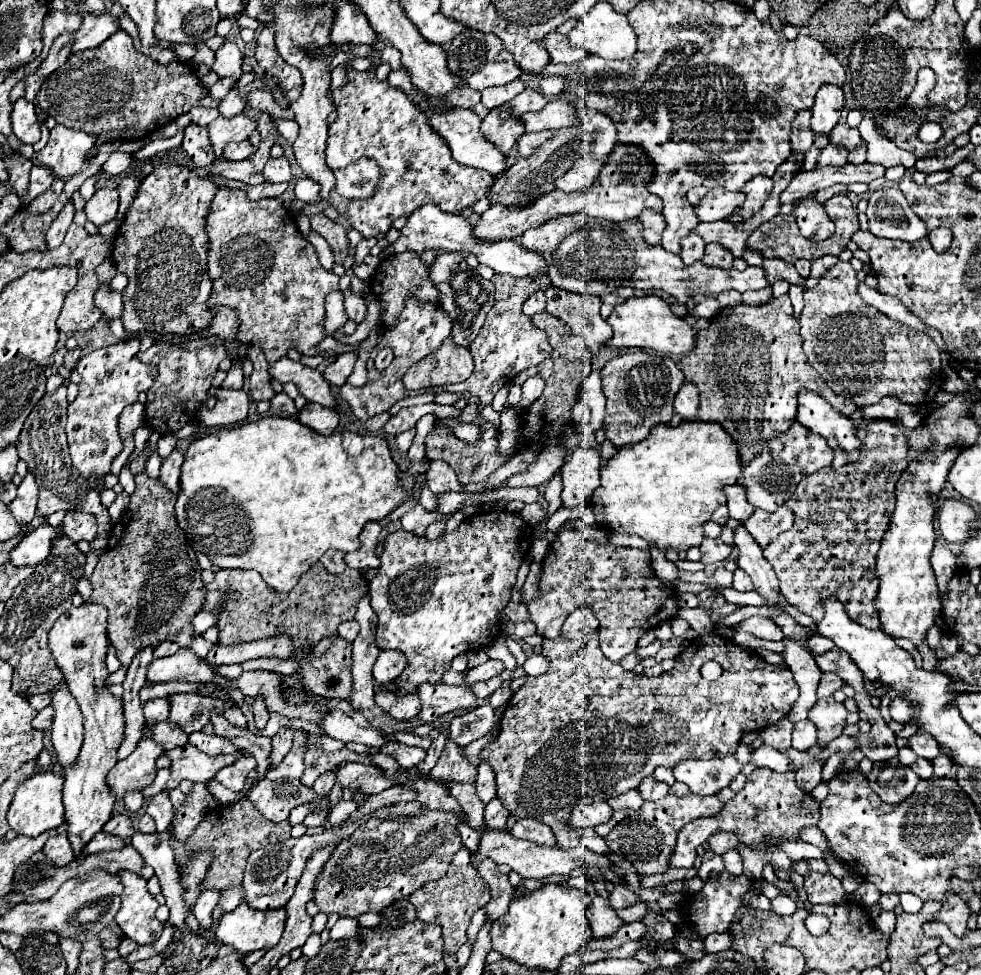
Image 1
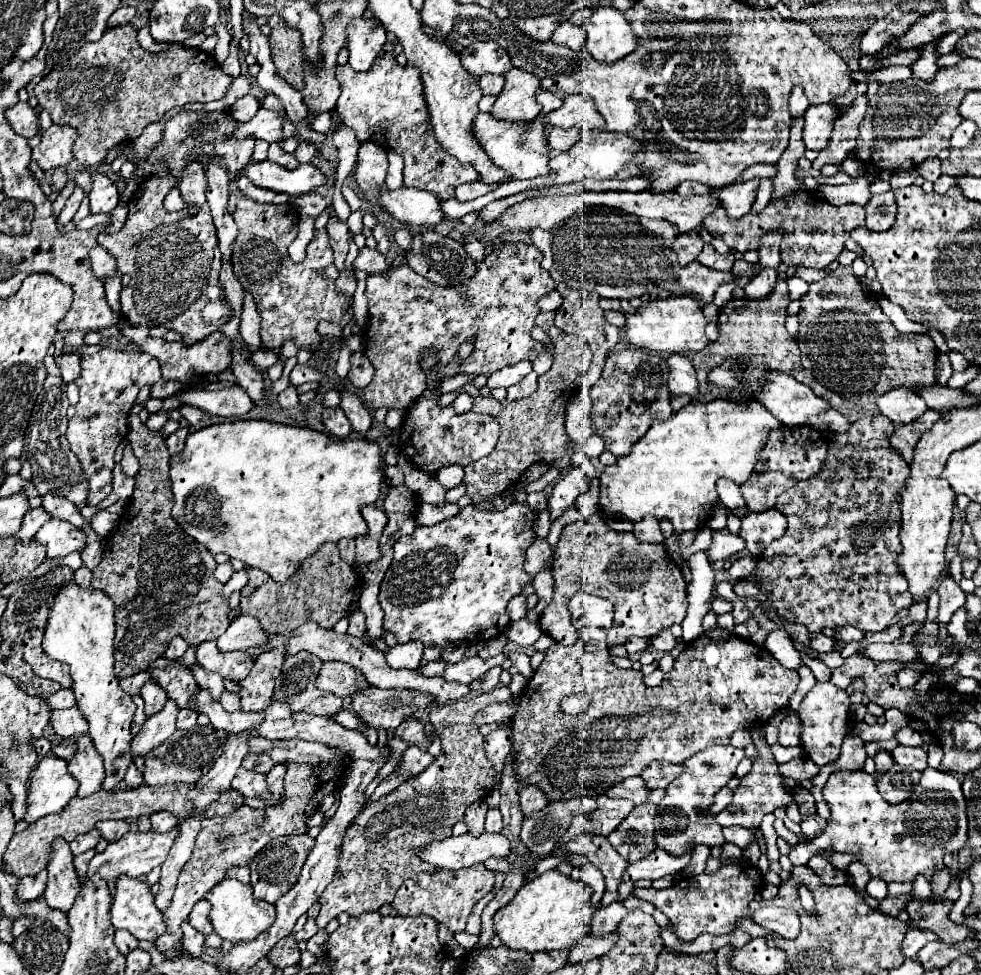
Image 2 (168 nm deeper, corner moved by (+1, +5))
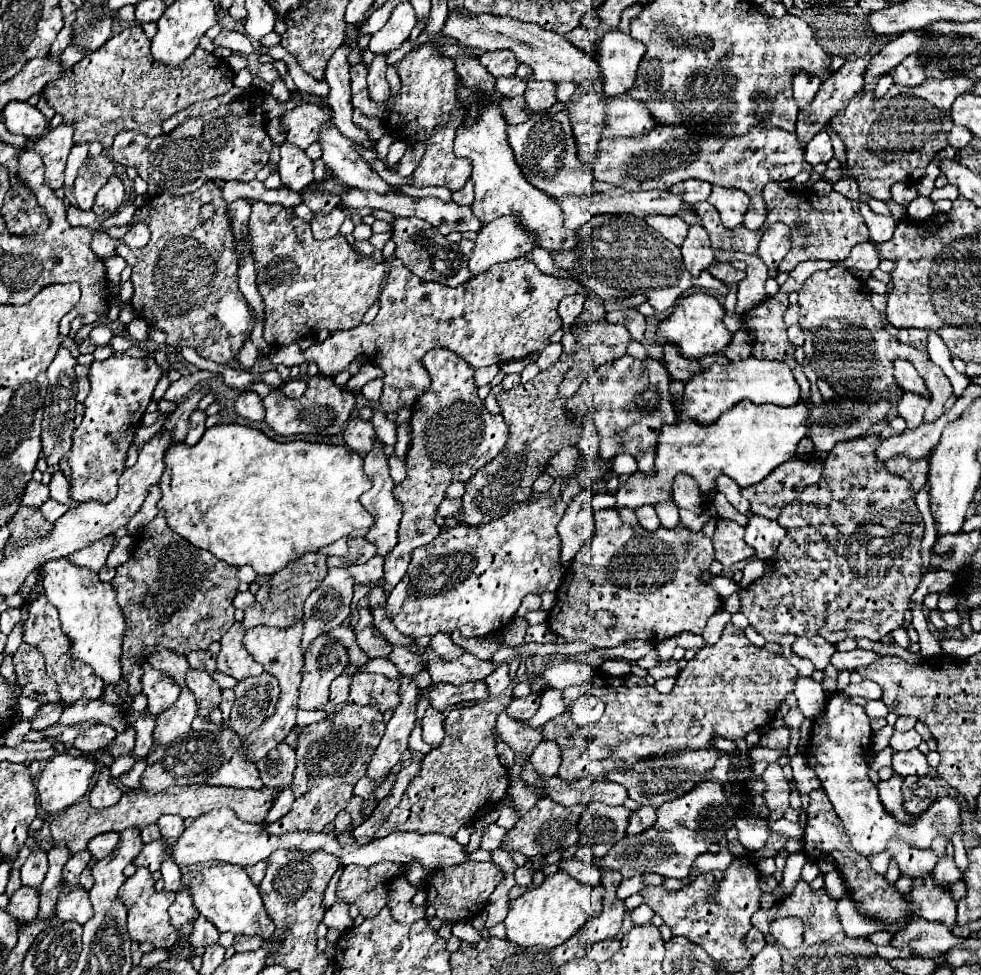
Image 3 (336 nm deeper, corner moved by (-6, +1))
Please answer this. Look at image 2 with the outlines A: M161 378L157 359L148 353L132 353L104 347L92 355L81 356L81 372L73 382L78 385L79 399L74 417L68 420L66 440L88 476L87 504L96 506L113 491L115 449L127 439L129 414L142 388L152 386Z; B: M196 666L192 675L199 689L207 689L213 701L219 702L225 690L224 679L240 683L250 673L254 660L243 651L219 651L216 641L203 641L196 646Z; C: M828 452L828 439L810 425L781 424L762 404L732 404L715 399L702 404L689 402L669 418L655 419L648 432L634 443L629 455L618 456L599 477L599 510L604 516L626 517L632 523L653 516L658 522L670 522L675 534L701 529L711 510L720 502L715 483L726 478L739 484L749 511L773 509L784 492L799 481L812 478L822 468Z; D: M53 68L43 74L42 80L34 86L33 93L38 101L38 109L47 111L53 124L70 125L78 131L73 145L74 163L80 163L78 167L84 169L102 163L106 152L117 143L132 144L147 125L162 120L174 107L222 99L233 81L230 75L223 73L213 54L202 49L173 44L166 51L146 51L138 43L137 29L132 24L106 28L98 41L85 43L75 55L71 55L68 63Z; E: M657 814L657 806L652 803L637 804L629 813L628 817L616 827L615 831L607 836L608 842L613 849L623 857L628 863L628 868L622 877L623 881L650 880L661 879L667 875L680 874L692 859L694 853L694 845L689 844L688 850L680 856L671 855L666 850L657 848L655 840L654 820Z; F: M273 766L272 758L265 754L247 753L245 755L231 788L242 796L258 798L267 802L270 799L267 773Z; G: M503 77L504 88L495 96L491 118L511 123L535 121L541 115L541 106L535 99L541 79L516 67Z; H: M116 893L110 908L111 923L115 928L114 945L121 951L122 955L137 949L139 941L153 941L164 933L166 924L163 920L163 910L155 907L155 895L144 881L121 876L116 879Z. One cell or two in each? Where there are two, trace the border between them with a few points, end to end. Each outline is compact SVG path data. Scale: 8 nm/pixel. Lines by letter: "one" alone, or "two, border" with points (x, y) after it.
A: one
B: two, border (195, 666), (201, 667), (206, 671), (214, 671), (223, 680)
C: two, border (781, 425), (767, 433), (765, 443), (756, 454), (751, 472), (739, 484)
D: one
E: two, border (657, 848), (642, 858), (628, 864)
F: two, border (241, 766), (254, 771), (266, 774)
G: one
H: two, border (115, 930), (128, 930), (139, 940)

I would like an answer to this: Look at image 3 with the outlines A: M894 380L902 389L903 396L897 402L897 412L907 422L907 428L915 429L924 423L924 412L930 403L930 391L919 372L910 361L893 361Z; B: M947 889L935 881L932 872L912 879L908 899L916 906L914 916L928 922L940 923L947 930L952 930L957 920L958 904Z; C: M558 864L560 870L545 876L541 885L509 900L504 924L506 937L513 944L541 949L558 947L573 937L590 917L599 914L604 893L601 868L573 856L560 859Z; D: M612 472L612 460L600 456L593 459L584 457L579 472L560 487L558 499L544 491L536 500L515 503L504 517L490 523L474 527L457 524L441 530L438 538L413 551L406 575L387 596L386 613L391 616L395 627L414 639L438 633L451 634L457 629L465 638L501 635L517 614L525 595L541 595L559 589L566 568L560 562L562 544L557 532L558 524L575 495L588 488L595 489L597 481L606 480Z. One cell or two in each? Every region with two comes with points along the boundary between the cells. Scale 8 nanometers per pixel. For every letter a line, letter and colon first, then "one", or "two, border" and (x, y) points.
A: two, border (904, 392), (916, 392), (929, 396)
B: one
C: two, border (560, 870), (568, 872), (585, 884), (600, 886)
D: one

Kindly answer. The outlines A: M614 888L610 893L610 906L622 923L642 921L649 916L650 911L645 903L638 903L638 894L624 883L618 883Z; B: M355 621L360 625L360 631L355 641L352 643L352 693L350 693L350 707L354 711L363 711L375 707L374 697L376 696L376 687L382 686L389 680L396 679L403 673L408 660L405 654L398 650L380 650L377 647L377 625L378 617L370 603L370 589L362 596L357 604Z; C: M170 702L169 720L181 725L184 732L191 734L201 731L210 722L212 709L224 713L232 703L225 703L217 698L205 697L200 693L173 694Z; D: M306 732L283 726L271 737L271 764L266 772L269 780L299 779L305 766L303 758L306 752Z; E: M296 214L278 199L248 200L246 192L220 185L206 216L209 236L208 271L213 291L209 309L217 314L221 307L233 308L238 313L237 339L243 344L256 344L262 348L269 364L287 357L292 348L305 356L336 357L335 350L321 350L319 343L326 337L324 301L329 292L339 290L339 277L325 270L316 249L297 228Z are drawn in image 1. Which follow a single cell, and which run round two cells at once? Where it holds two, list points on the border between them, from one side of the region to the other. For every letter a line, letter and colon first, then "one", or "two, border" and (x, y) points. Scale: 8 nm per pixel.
A: one
B: two, border (380, 650), (371, 668), (373, 679), (377, 685)
C: one
D: two, border (296, 730), (293, 733), (292, 742), (287, 752), (278, 763), (271, 767)
E: one

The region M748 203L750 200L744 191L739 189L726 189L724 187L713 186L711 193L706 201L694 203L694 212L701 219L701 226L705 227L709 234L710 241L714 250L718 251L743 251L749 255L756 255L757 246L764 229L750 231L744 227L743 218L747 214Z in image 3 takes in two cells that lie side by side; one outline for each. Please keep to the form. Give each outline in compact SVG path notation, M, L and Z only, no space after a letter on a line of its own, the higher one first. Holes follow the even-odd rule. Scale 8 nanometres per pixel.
M713 186L707 201L718 211L720 219L727 229L743 224L743 218L747 214L750 200L744 191L739 189L726 189Z
M707 200L694 203L694 208L694 212L701 219L700 225L705 227L709 234L714 250L717 252L743 251L749 255L756 255L759 240L763 236L763 228L758 231L750 231L744 225L739 225L735 229L727 229L723 225L718 211Z

